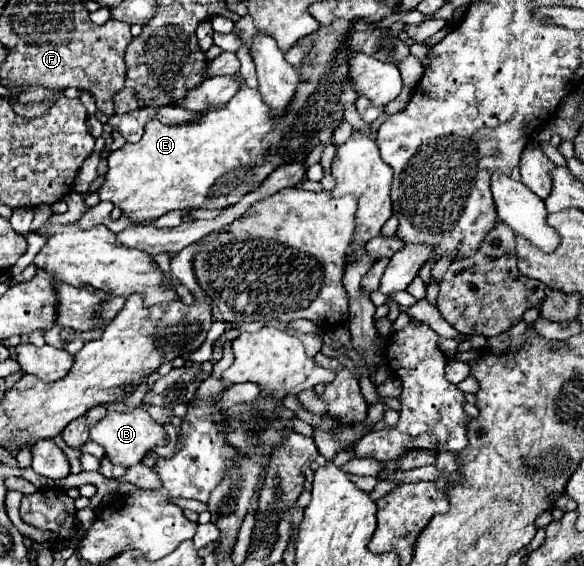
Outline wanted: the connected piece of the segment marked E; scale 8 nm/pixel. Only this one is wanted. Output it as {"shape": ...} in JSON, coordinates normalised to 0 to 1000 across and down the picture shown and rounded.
{"shape":[[[575,34],[568,44],[562,44],[562,48],[551,44],[538,62],[514,69],[514,76],[531,76],[531,72],[538,72],[538,83],[534,83],[534,87],[524,94],[524,101],[517,104],[514,136],[517,136],[521,143],[510,147],[510,161],[507,161],[503,175],[497,178],[493,200],[490,200],[490,203],[483,203],[483,207],[466,207],[466,203],[462,203],[462,193],[459,193],[459,186],[449,178],[445,164],[442,164],[438,157],[428,157],[428,154],[425,154],[425,157],[411,157],[411,161],[387,182],[384,193],[356,196],[356,200],[349,200],[346,207],[339,207],[332,217],[322,217],[322,221],[277,221],[274,214],[257,214],[257,217],[250,221],[247,239],[243,239],[243,246],[240,246],[236,253],[216,253],[216,256],[205,260],[202,267],[192,267],[192,270],[188,270],[188,277],[185,277],[185,306],[182,306],[178,323],[175,323],[171,334],[168,334],[171,355],[192,355],[195,366],[202,366],[202,369],[209,373],[209,383],[219,383],[219,387],[226,390],[226,398],[240,398],[240,394],[247,394],[247,390],[264,390],[264,387],[271,387],[271,383],[277,383],[281,376],[298,373],[298,369],[305,369],[305,373],[325,373],[325,369],[384,369],[384,366],[401,362],[404,355],[411,355],[421,341],[432,337],[432,330],[442,330],[473,295],[479,295],[479,292],[486,292],[486,288],[497,288],[497,284],[517,284],[517,281],[524,281],[524,274],[527,274],[545,253],[558,253],[558,249],[568,242],[568,221],[572,221],[575,210],[586,207],[586,189],[589,189],[592,182],[606,182],[606,178],[610,178],[610,161],[603,157],[603,143],[596,140],[596,104],[606,101],[610,94],[596,90],[596,87],[592,87],[592,76],[589,76],[599,44],[603,44],[603,37]]]}

